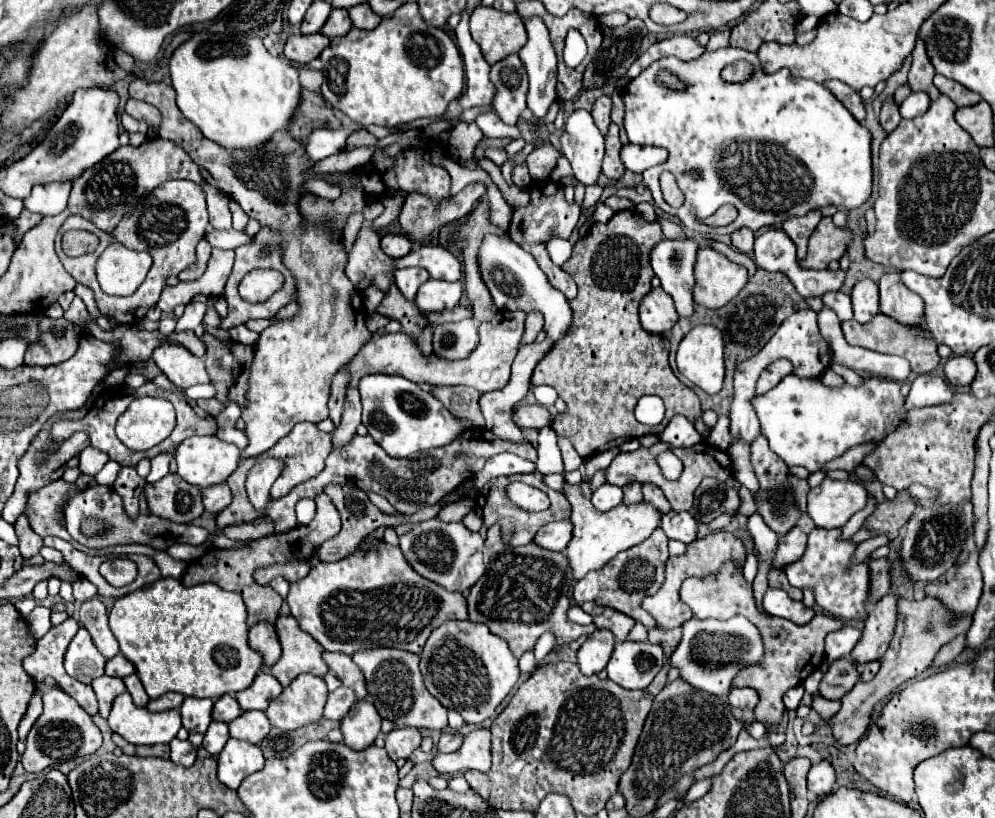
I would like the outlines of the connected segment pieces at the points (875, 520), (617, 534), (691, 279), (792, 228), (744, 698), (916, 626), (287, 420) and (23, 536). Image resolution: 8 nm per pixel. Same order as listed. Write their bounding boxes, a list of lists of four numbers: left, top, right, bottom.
[[851,490,917,544],[563,484,661,580],[651,240,699,318],[783,210,821,262],[729,688,757,710],[829,598,971,744],[129,80,371,458],[15,514,43,558]]

